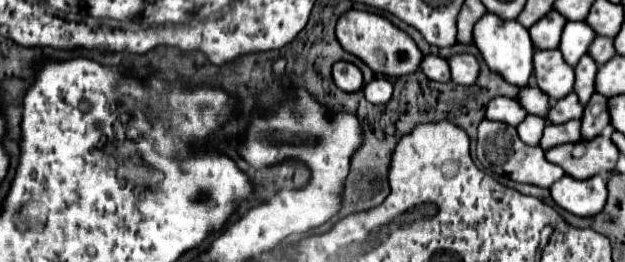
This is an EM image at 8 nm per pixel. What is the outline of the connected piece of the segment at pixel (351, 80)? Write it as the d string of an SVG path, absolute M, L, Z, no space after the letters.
M335 62L333 64L333 80L345 92L357 92L363 86L361 70L351 62Z

